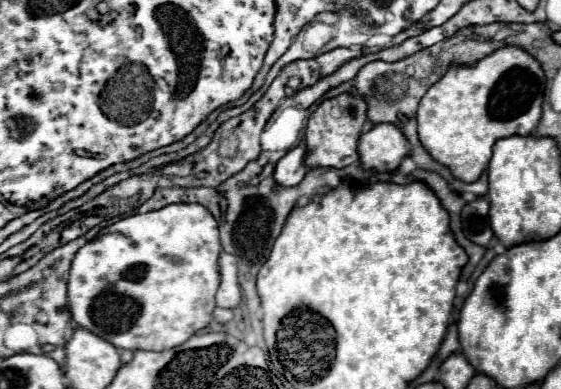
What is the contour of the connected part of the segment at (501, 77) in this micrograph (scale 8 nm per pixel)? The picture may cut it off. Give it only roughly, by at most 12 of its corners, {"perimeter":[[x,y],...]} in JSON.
{"perimeter":[[505,46],[451,66],[419,102],[419,140],[461,182],[531,136],[545,74]]}

